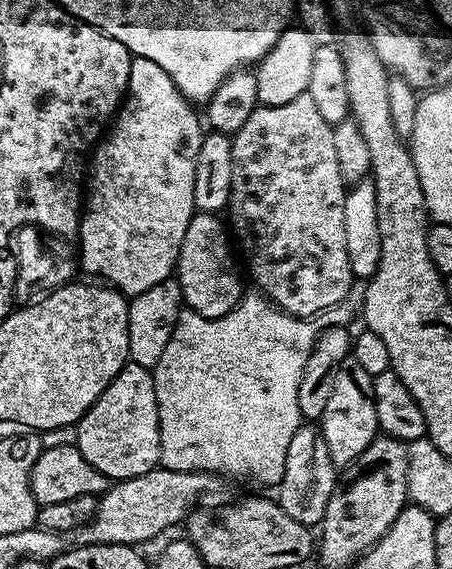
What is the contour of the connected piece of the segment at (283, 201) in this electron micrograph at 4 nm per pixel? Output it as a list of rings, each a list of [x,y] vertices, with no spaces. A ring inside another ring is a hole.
[[[305,92],[294,96],[294,100],[290,100],[290,104],[257,106],[254,112],[250,112],[250,120],[246,120],[246,124],[242,124],[242,128],[238,128],[238,132],[231,135],[234,176],[232,177],[227,213],[232,214],[230,226],[232,230],[236,229],[236,236],[234,232],[235,241],[237,238],[241,248],[244,249],[248,270],[252,273],[253,280],[260,285],[257,286],[259,293],[263,294],[272,305],[286,314],[293,314],[295,318],[312,320],[331,310],[333,306],[339,306],[349,297],[348,293],[352,290],[352,282],[354,283],[354,275],[350,268],[350,256],[346,256],[346,220],[344,219],[346,183],[342,180],[342,172],[338,172],[338,152],[334,152],[332,128],[333,126],[326,124],[326,120],[322,120],[322,115],[318,113],[314,100],[310,100],[310,96]]]

